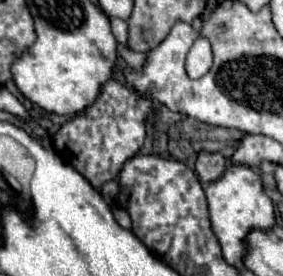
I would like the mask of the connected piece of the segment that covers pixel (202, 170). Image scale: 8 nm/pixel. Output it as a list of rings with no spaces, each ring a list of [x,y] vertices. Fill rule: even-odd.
[[[200,153],[196,159],[196,173],[202,183],[216,181],[226,169],[226,159],[218,153]]]

